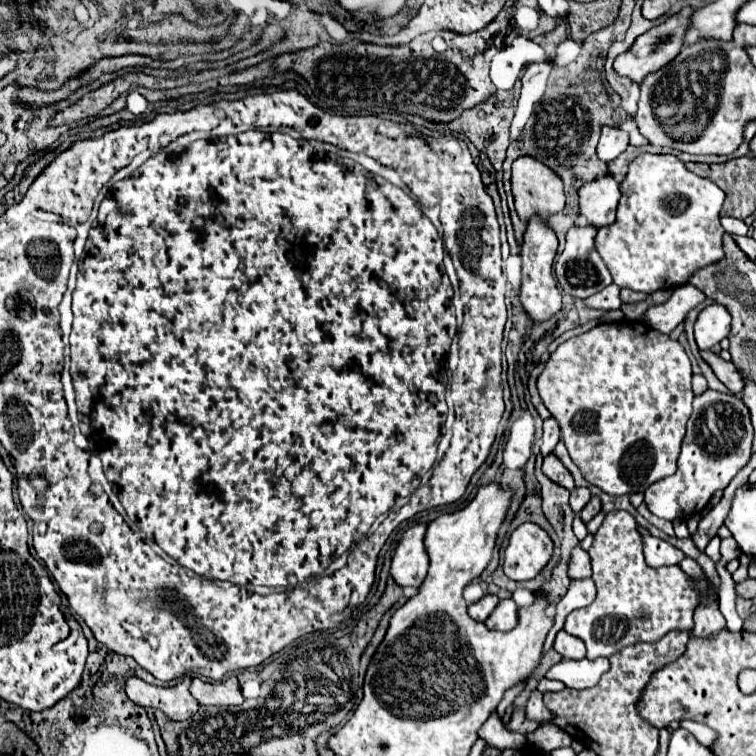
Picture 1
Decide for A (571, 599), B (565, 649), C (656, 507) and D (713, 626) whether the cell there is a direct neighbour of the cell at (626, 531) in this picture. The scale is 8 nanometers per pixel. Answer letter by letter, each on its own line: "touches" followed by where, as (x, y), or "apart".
A: touches (583, 606)
B: touches (579, 639)
C: apart
D: touches (692, 616)

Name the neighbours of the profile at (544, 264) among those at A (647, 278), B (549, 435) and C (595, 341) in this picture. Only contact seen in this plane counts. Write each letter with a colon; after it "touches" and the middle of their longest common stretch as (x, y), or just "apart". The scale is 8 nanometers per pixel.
A: apart
B: apart
C: apart

